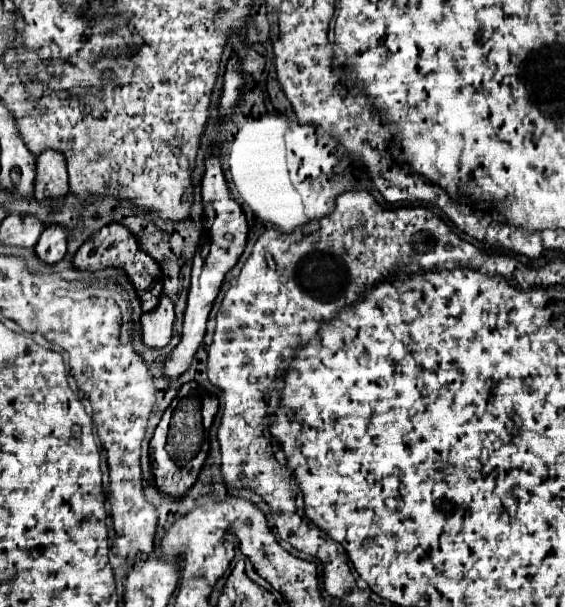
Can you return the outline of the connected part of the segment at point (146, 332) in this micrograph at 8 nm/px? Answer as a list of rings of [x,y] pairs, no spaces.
[[[161,297],[161,303],[155,311],[141,315],[141,341],[151,349],[161,349],[171,341],[175,311],[169,297]]]

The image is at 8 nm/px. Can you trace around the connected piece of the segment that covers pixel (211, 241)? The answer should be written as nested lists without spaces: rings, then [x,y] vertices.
[[[211,157],[205,163],[205,177],[203,177],[203,201],[213,205],[215,211],[215,221],[209,229],[209,237],[205,241],[205,245],[201,247],[201,251],[195,255],[193,261],[193,273],[191,273],[191,289],[189,289],[189,299],[187,299],[187,309],[185,309],[185,321],[183,321],[183,333],[181,333],[181,341],[179,345],[171,351],[169,359],[165,361],[163,367],[163,375],[167,379],[179,379],[191,365],[199,345],[203,343],[205,337],[205,323],[211,311],[211,305],[221,289],[223,277],[227,271],[231,271],[235,267],[235,263],[239,261],[243,249],[245,249],[245,241],[247,241],[247,223],[245,223],[245,215],[241,211],[241,207],[229,197],[229,189],[219,165],[219,157]]]

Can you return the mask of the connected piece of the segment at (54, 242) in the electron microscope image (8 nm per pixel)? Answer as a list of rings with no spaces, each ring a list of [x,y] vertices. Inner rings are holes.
[[[59,225],[47,227],[35,245],[35,253],[47,265],[59,263],[67,253],[67,231]]]

